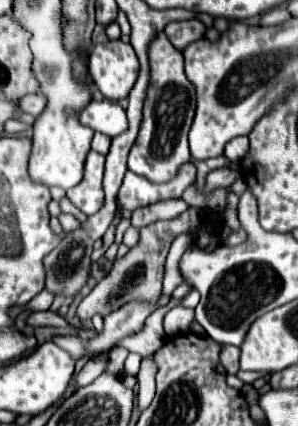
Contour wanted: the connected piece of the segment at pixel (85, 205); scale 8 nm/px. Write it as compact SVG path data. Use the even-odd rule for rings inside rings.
M90 150L86 156L82 182L66 192L72 204L78 206L84 214L94 214L102 206L102 174L104 174L104 156Z

